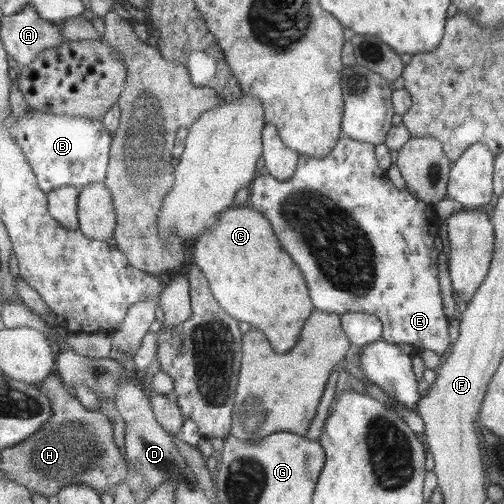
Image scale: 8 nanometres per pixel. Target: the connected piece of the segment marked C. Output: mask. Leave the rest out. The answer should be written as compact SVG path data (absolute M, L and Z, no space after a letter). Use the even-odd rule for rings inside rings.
M232 206L220 214L219 222L212 227L212 231L196 239L194 264L202 269L216 302L226 314L236 316L240 322L250 322L252 328L261 330L278 354L289 352L296 346L304 323L315 308L298 266L280 248L276 236L272 234L270 222L260 211Z

